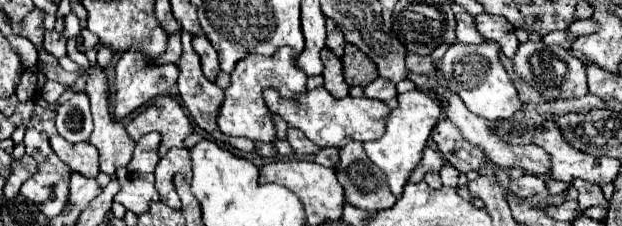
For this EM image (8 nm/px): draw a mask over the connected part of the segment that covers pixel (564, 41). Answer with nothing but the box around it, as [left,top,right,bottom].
[543,31,571,49]

